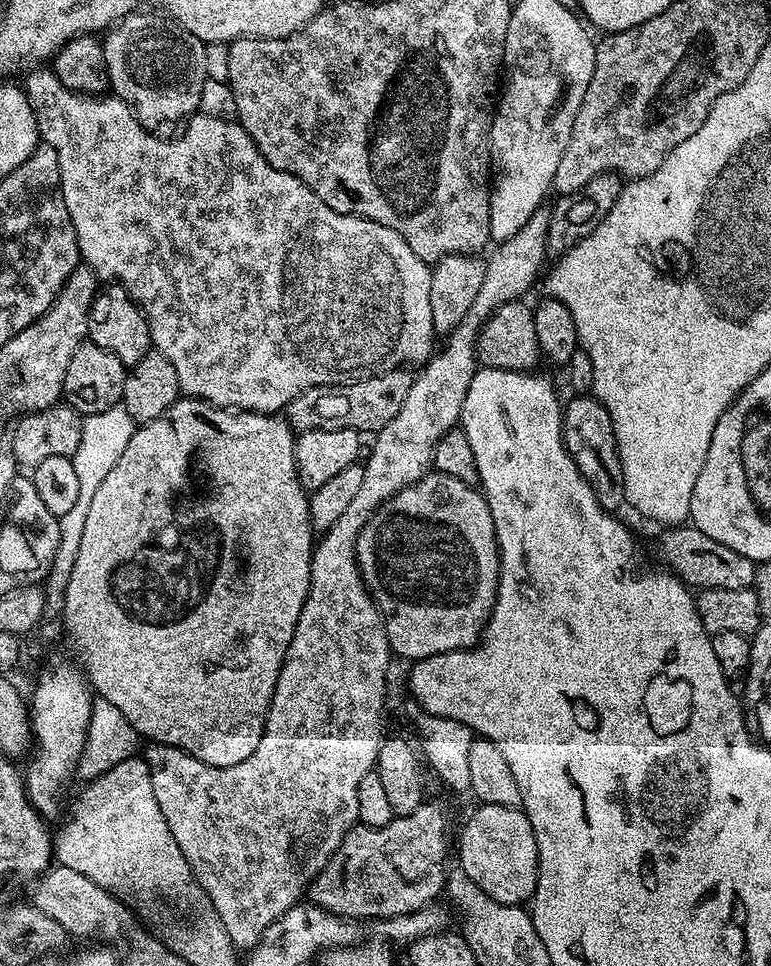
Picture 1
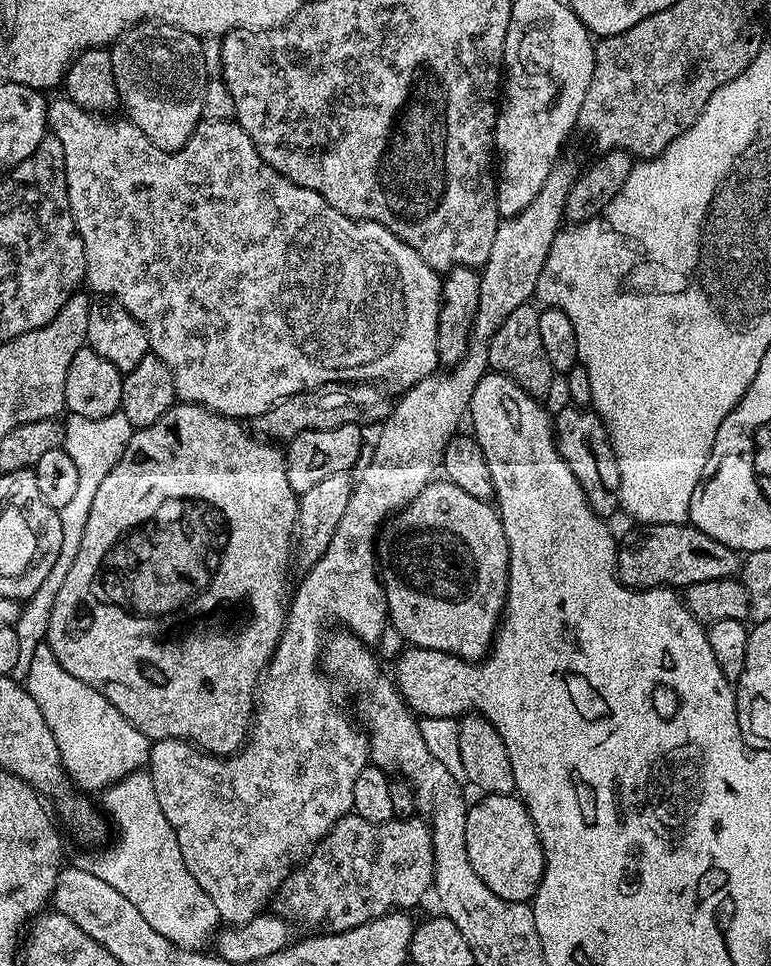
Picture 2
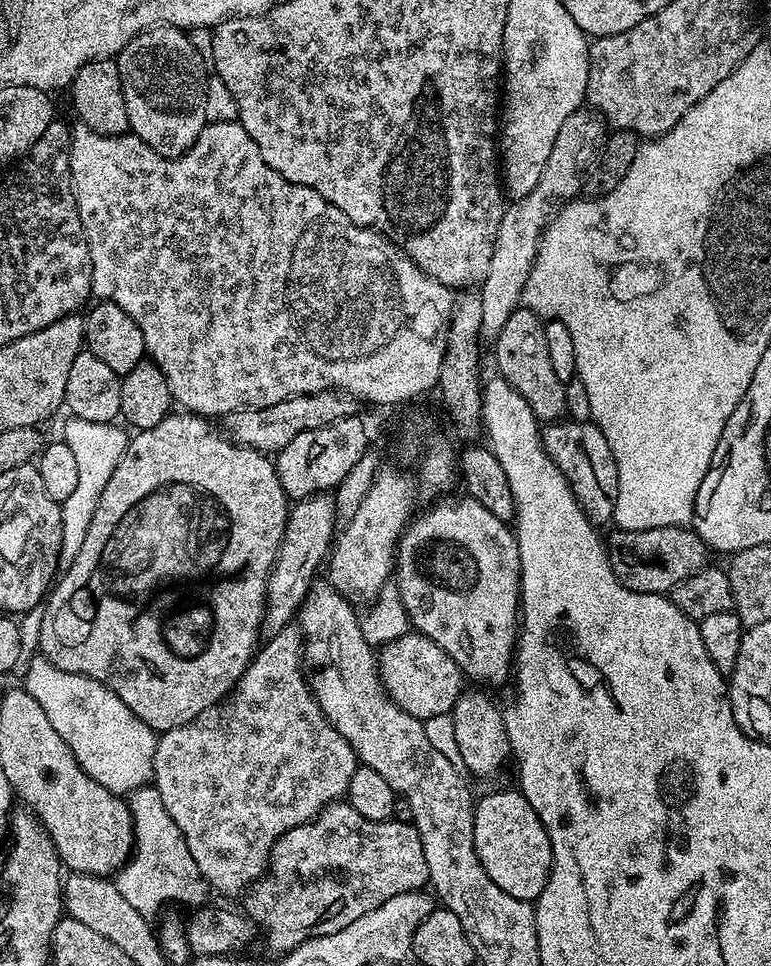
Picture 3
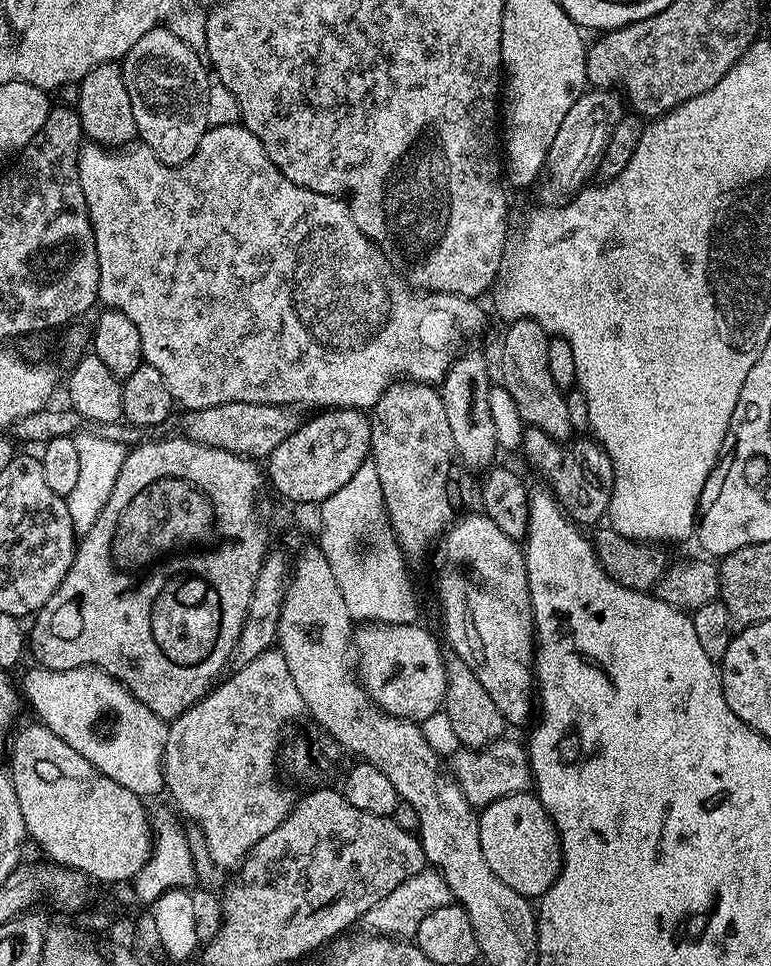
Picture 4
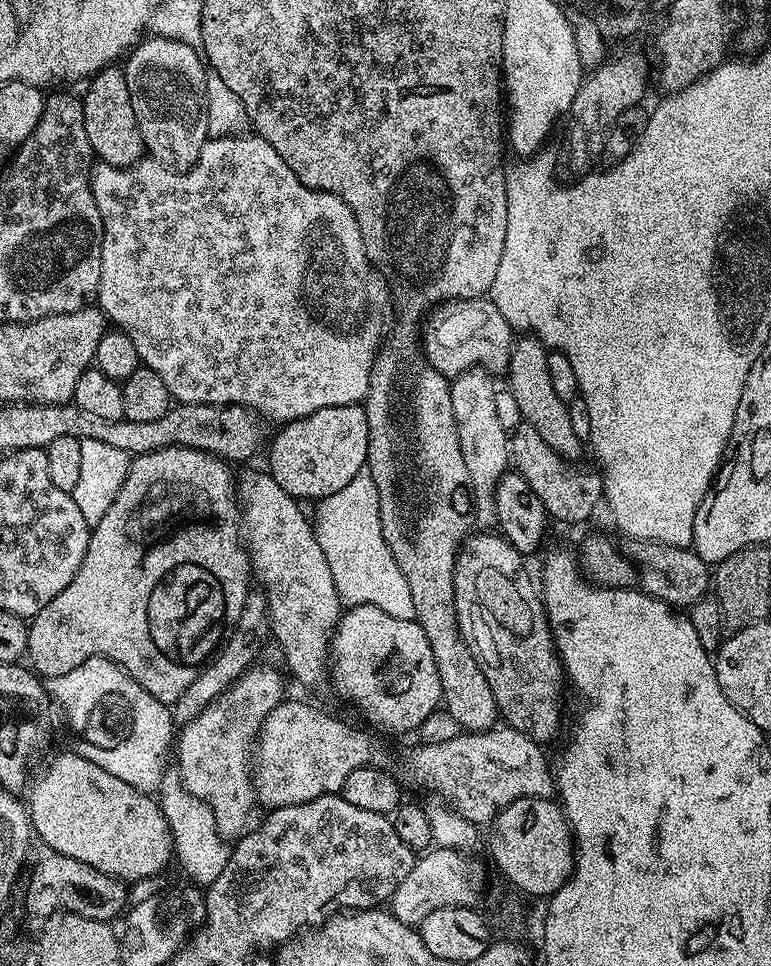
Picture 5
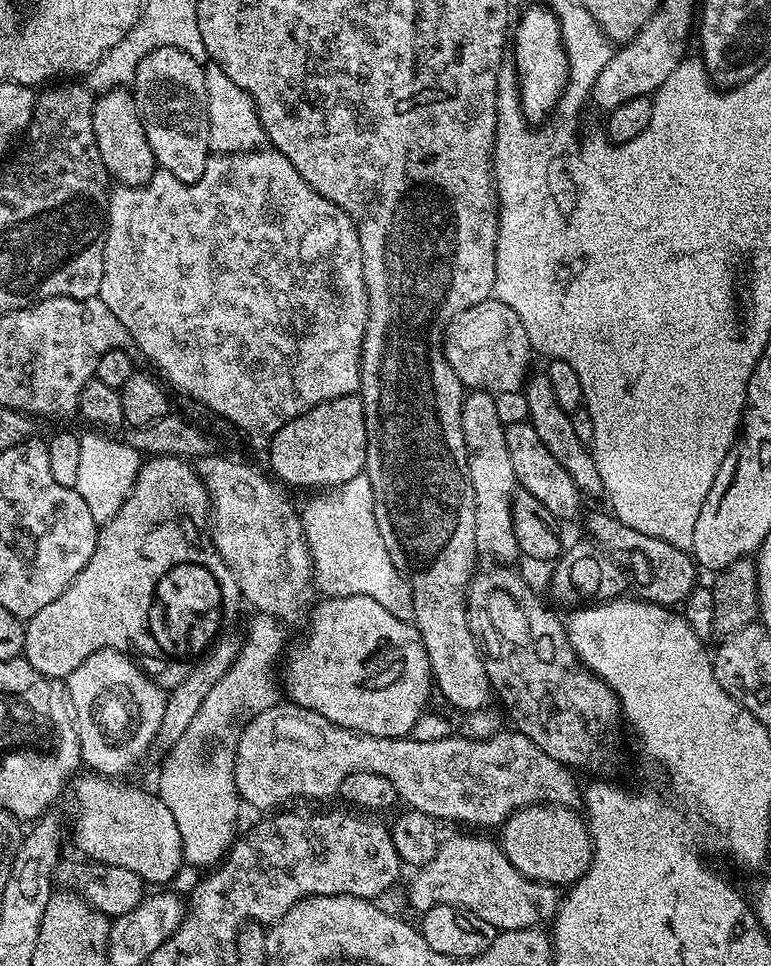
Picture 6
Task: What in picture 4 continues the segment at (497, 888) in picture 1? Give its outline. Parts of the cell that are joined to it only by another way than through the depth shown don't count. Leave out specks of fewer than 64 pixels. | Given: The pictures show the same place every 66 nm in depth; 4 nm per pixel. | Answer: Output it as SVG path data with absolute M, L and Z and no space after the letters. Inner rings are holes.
M529 790L498 798L498 802L487 804L479 809L480 841L486 866L518 894L529 898L539 898L550 890L550 886L560 877L562 853L560 836L554 822L548 817L548 811L536 797L535 791Z

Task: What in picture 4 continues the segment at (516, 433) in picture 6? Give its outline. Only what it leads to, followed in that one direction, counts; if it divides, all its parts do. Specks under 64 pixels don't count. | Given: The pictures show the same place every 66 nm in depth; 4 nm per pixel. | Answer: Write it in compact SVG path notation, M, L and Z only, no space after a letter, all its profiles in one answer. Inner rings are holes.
M525 427L522 453L552 483L552 495L574 523L596 526L608 515L614 486L614 466L601 444L592 438L582 439L586 438L573 439L570 446L565 446L561 441L550 438L550 434L542 434L542 430Z

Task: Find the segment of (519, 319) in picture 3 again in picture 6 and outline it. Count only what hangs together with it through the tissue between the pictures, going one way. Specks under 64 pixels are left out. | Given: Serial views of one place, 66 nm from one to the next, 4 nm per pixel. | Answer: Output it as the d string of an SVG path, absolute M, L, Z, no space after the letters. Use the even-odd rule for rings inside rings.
M546 374L535 376L533 375L527 381L526 387L523 389L528 407L527 423L534 426L534 434L538 434L542 446L546 446L546 450L550 450L550 454L554 454L554 459L562 465L562 470L566 470L566 474L570 474L570 478L574 478L574 482L585 497L603 497L605 491L602 486L602 474L598 474L598 466L592 457L591 447L577 437L570 413L562 410L562 406L558 406L558 398L554 398L554 389L550 387L550 378Z

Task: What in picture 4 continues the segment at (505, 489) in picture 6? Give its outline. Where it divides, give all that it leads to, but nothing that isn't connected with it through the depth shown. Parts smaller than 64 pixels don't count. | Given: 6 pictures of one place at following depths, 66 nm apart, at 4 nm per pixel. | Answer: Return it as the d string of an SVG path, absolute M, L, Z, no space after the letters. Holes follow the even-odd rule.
M476 348L470 349L465 356L464 353L457 355L439 385L438 391L446 406L446 419L450 422L456 454L463 467L465 464L468 468L487 469L498 453L494 417L490 414L490 390L493 386L494 380L488 373L488 360Z

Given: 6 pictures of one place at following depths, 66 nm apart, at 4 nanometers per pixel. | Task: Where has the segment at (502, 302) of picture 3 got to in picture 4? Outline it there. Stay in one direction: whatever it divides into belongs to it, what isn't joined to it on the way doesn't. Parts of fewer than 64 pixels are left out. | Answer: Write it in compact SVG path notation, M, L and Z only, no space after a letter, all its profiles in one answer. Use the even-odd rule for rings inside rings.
M586 90L580 95L578 102L570 106L566 118L562 118L558 134L554 134L548 162L538 184L541 205L559 208L561 204L570 203L584 189L591 181L588 179L597 171L599 158L606 150L606 142L610 142L610 134L614 134L614 126L618 126L625 114L625 101L615 91Z

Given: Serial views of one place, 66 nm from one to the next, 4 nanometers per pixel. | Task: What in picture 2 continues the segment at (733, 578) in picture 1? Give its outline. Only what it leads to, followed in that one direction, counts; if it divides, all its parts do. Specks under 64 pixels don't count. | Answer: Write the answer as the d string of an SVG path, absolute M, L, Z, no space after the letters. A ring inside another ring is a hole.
M691 522L683 524L640 524L618 540L616 574L628 588L671 588L683 590L694 582L733 579L740 571L741 553L722 546L710 534L702 534Z

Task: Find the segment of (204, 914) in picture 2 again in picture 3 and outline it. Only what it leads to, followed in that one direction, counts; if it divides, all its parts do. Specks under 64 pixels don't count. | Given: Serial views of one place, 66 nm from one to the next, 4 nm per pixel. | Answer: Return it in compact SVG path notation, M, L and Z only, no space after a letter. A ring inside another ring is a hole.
M144 785L132 792L128 801L132 816L133 855L114 876L122 898L149 920L172 902L186 906L205 905L210 895L208 884L186 845L185 835L167 812L155 785Z

